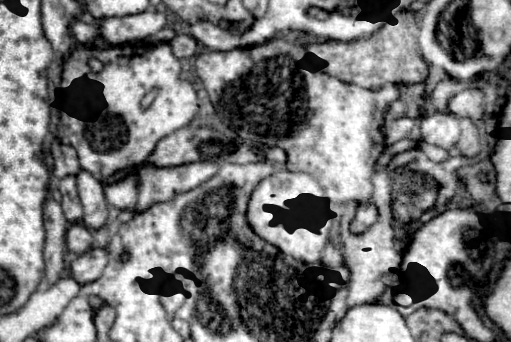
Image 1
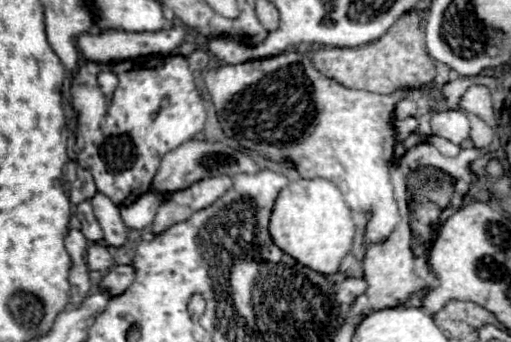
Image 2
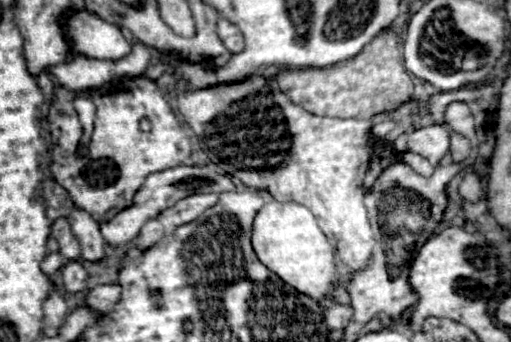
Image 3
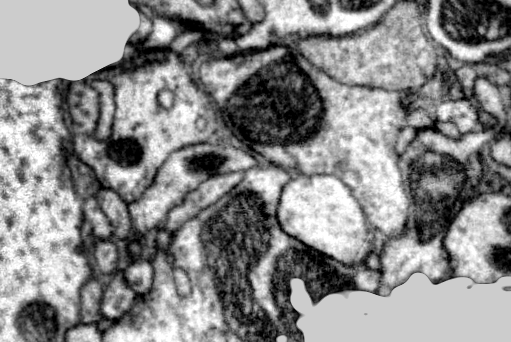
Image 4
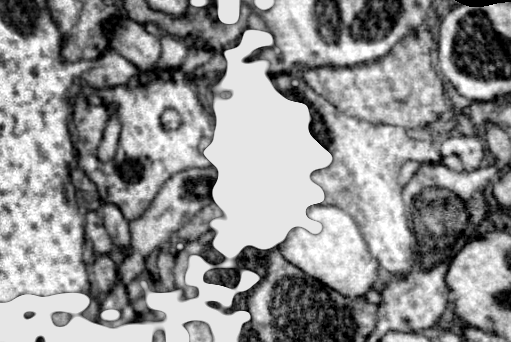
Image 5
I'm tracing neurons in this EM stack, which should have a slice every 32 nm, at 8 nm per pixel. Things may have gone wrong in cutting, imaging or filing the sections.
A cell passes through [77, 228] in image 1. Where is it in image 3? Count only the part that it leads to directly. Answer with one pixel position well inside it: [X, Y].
[75, 278]

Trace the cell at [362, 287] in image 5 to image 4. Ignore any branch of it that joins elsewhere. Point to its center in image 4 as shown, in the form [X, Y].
[319, 210]

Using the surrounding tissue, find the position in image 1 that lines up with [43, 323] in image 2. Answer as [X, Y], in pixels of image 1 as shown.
[15, 303]

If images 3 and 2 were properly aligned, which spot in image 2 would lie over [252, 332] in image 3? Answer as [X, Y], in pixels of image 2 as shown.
[257, 308]

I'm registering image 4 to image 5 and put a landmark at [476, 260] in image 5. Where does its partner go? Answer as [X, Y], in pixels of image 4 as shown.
[477, 223]

